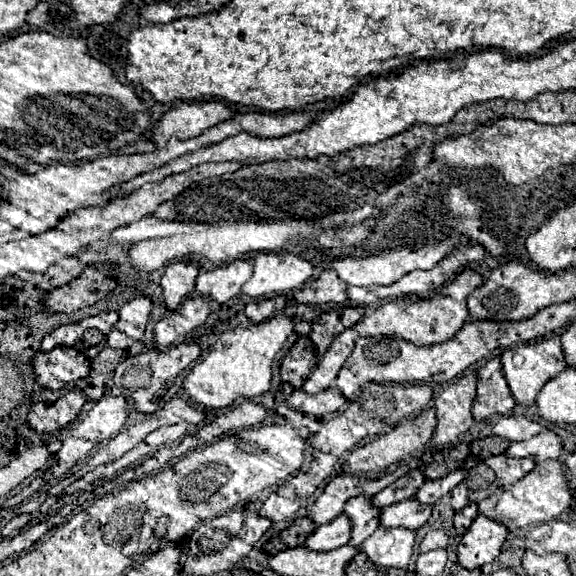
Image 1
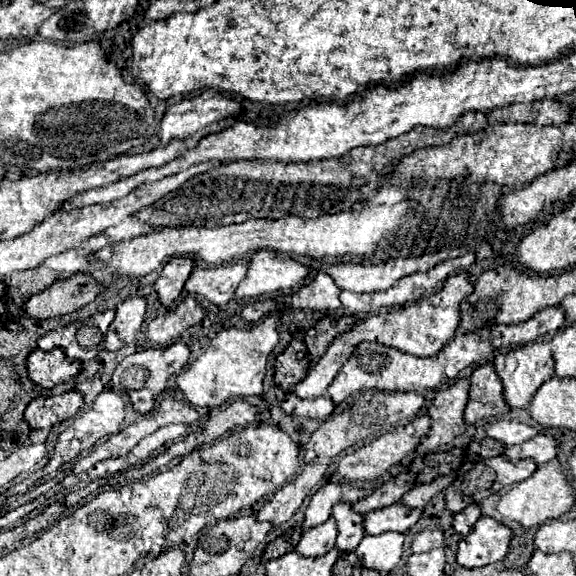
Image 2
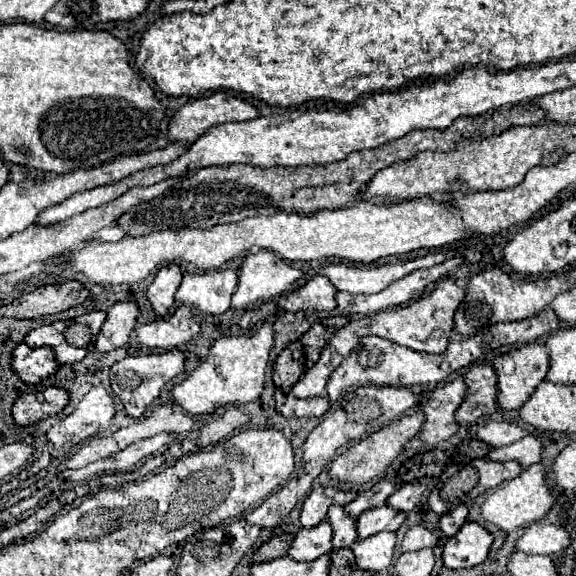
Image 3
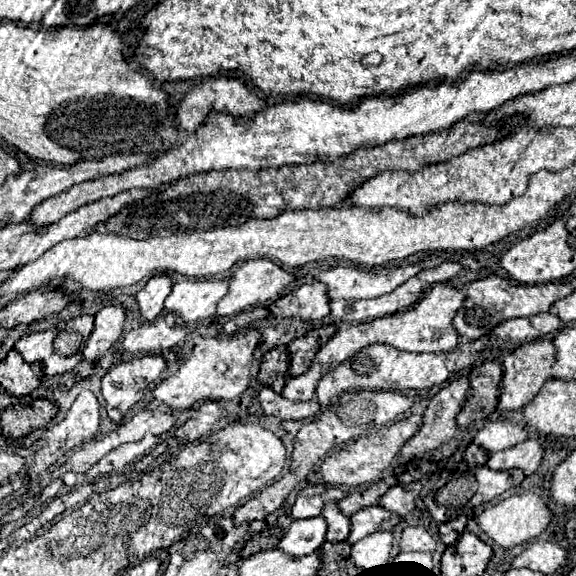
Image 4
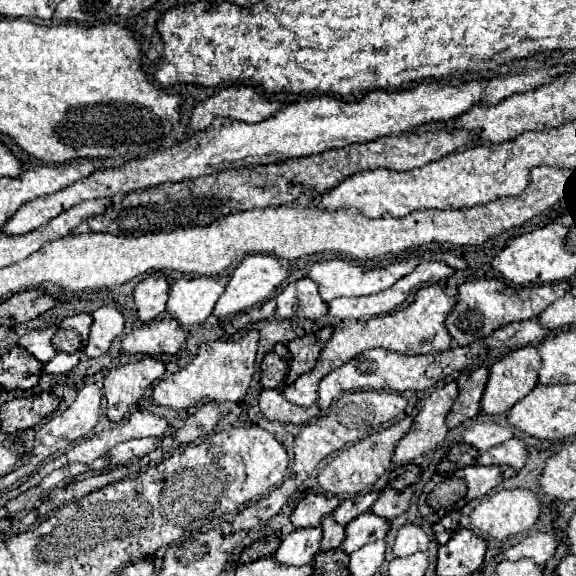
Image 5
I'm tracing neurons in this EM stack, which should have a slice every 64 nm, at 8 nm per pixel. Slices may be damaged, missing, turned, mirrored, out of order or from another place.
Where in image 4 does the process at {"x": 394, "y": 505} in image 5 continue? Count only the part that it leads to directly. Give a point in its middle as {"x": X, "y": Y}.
{"x": 399, "y": 500}

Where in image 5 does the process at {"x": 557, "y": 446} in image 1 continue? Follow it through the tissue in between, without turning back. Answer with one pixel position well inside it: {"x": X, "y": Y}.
{"x": 514, "y": 453}

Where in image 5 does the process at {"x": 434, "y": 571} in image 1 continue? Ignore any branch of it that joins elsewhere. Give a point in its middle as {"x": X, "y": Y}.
{"x": 411, "y": 571}

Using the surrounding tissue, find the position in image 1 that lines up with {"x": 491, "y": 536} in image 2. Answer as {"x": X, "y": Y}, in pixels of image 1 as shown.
{"x": 482, "y": 538}

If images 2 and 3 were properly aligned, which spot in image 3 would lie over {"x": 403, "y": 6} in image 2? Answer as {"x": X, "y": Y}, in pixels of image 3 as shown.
{"x": 403, "y": 8}

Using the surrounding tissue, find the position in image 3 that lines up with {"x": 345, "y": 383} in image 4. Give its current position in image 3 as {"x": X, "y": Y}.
{"x": 350, "y": 378}

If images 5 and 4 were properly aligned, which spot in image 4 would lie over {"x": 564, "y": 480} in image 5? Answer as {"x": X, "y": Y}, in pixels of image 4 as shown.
{"x": 567, "y": 489}

